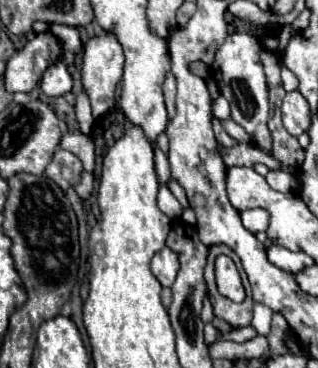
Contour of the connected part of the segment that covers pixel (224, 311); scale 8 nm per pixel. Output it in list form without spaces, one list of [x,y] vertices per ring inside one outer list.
[[[217,244],[217,246],[211,246],[209,248],[209,258],[207,258],[207,268],[205,268],[205,282],[207,282],[207,288],[209,288],[209,300],[213,304],[215,316],[221,318],[221,320],[225,320],[225,322],[229,322],[233,328],[249,326],[251,324],[251,318],[253,318],[253,298],[251,298],[251,290],[247,292],[247,298],[241,304],[231,302],[229,298],[225,298],[225,296],[219,294],[217,284],[215,284],[215,258],[219,254],[227,254],[235,262],[239,262],[239,256],[229,246]]]

